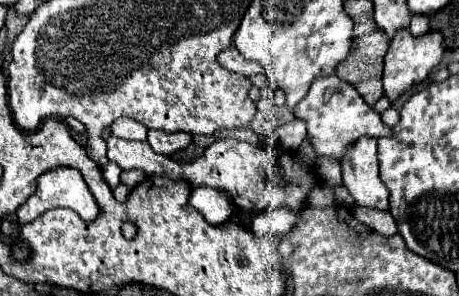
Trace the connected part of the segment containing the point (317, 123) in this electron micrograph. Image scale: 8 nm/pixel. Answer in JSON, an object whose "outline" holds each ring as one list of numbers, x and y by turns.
{"outline":[[334,77,334,83,328,85,328,79,324,81,324,87,312,87,302,101,292,109,298,119,302,119,308,127,308,141,314,147,314,153,318,157,330,157,340,161,344,153,354,145,360,137,388,137,392,129,382,123,380,115,366,105,366,101,358,95,358,91]]}

